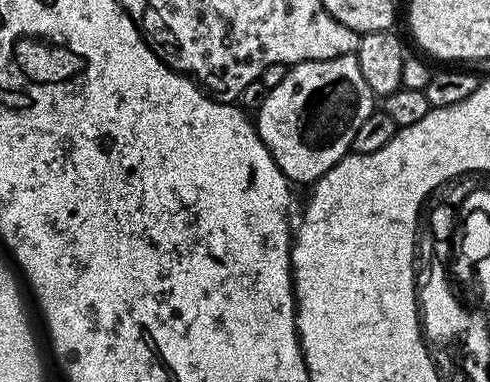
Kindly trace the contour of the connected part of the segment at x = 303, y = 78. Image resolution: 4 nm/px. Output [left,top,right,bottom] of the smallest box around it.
[254,55,374,186]

